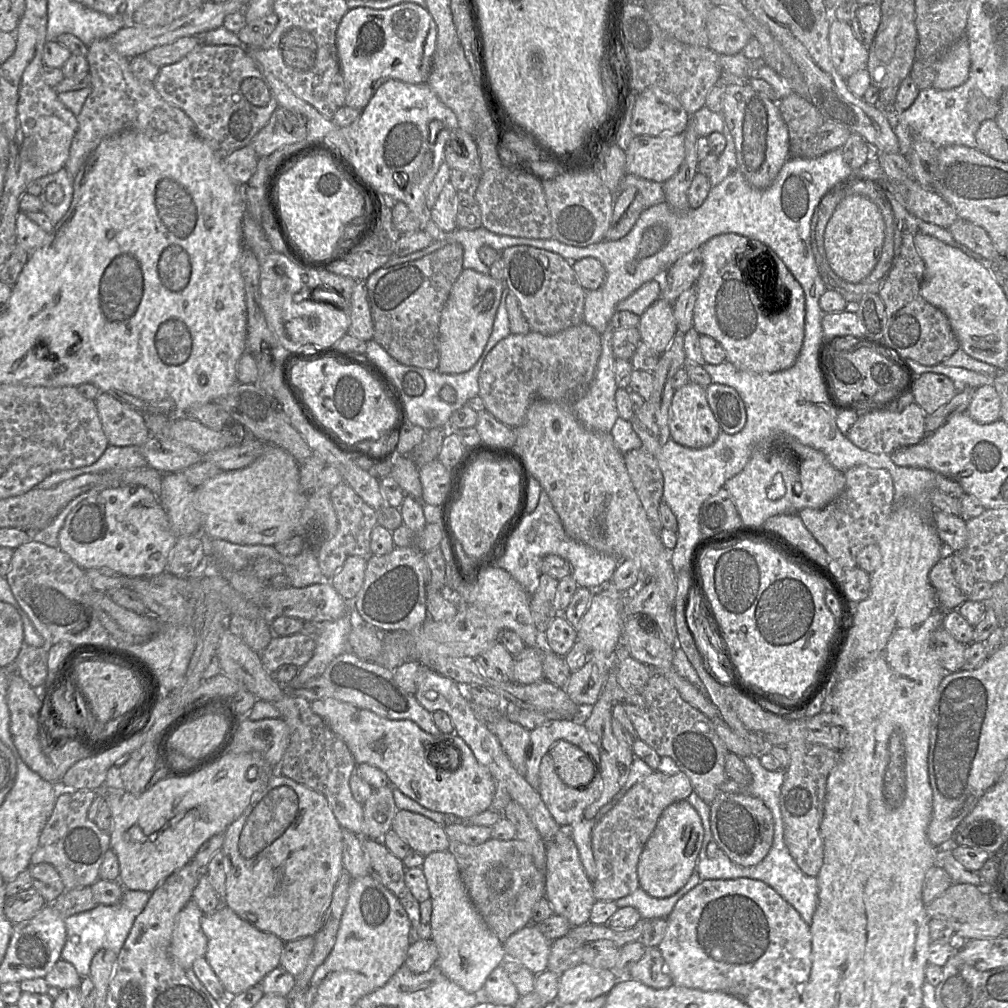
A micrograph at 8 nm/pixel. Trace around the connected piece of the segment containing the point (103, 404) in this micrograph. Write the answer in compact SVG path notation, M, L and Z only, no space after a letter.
M107 392L94 400L109 445L141 446L150 438L144 416Z

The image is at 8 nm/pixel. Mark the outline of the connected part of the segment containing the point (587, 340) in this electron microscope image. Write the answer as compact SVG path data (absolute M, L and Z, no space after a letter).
M584 322L554 335L534 331L509 334L485 358L478 378L478 395L486 411L501 423L517 428L536 399L559 402L570 408L581 399L594 379L601 351L601 334Z

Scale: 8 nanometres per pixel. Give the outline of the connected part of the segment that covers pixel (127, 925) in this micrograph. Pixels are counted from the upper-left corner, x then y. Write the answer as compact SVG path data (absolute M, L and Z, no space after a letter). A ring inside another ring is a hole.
M124 890L117 904L97 904L91 910L66 918L67 934L61 960L71 963L81 978L89 976L91 961L99 950L108 949L118 954L122 949L137 916L145 908L150 894L140 890Z

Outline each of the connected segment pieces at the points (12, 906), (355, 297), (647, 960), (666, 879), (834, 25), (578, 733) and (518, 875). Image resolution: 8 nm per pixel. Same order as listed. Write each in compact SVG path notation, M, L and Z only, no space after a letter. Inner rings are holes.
M33 887L9 896L4 902L4 914L12 923L20 923L35 916L47 902Z
M365 281L356 282L350 304L340 306L340 309L344 310L350 319L347 334L365 342L373 338L374 327Z
M646 947L643 957L630 967L626 977L653 989L667 988L673 984L657 947Z
M680 800L667 806L639 857L637 874L640 887L655 898L667 898L678 892L697 870L703 835L701 819L689 802Z
M838 19L833 20L830 24L828 38L834 67L845 80L858 70L867 68L869 48L855 37L850 23Z
M578 719L549 720L530 732L530 748L526 759L525 779L538 791L539 766L542 757L558 740L566 740L581 748L593 760L595 766L600 766L600 753L591 735Z
M490 838L482 844L469 845L451 839L448 850L457 861L471 902L501 943L531 924L533 907L545 896L545 873L536 868L523 841Z

